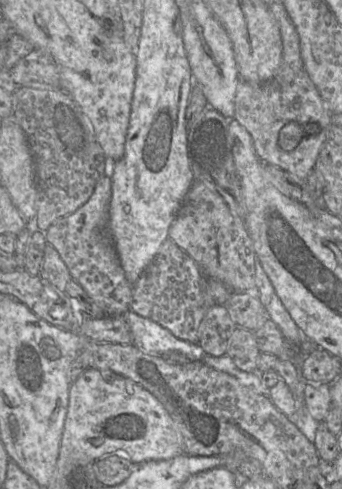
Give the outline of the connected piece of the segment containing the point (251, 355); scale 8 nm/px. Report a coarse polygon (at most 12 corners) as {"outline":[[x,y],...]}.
{"outline":[[237,327],[227,355],[238,369],[257,372],[254,332]]}

